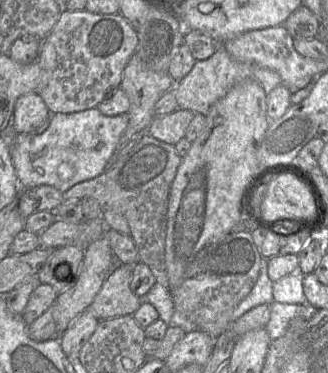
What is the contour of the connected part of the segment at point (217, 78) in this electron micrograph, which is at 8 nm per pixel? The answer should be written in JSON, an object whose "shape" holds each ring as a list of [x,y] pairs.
{"shape":[[[217,44],[217,49],[211,57],[196,61],[186,76],[174,83],[178,109],[206,115],[210,107],[223,98],[231,88],[237,83],[247,80],[256,81],[264,89],[266,95],[282,84],[278,73],[257,65],[236,61],[228,54],[222,44]]]}

